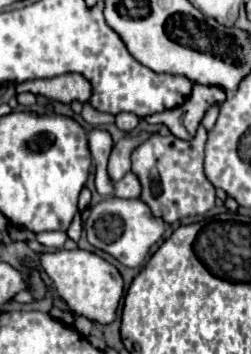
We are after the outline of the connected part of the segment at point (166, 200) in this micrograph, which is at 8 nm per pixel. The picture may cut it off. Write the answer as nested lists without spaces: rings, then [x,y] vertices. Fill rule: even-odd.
[[[200,126],[194,140],[180,140],[172,134],[154,134],[132,154],[132,172],[142,184],[140,200],[146,202],[152,216],[164,220],[164,224],[174,224],[182,218],[204,214],[214,208],[214,186],[204,176],[204,142],[206,130]]]

